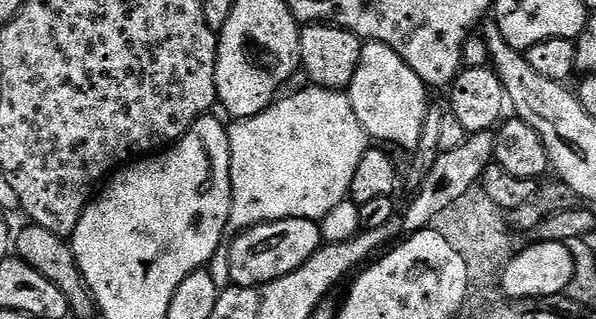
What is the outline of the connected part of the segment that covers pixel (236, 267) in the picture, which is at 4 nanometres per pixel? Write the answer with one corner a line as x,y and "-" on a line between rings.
273,220
269,224
257,224
254,228
238,231
234,236
237,237
229,248
227,263
229,279
238,288
273,282
275,278
297,270
323,243
316,220

